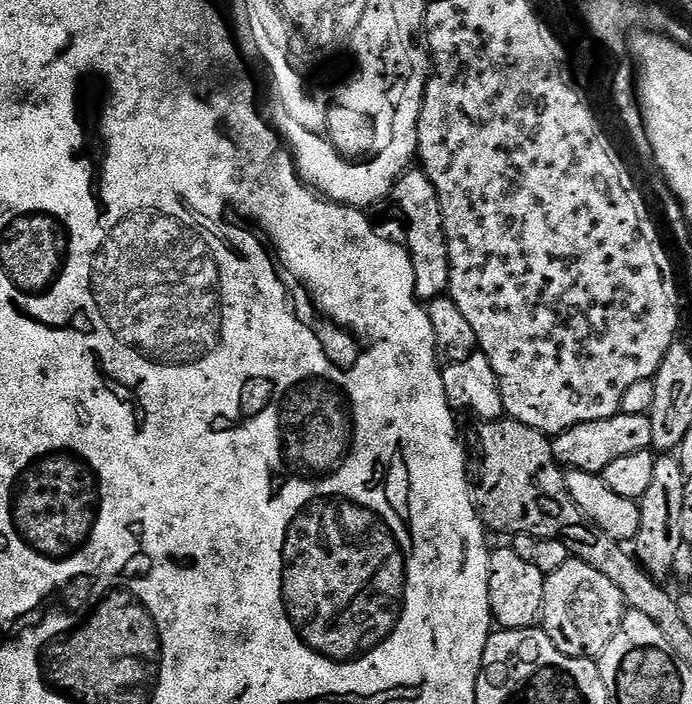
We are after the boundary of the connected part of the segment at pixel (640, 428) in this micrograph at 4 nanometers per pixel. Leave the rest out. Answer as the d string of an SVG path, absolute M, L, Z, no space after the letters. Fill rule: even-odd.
M621 412L614 418L606 418L602 422L582 422L561 436L552 440L552 453L558 463L565 469L574 472L594 472L602 474L610 462L622 458L625 454L638 454L652 448L650 438L650 418L642 414L626 414Z

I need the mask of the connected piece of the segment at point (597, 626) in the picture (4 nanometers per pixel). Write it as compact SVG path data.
M570 558L566 566L554 570L554 574L544 577L544 619L545 634L570 658L596 660L610 646L610 638L618 634L626 605L622 590L598 574L594 566L581 560Z

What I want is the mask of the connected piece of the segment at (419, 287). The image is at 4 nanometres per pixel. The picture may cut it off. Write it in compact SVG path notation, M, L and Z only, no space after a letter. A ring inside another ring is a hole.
M413 166L392 187L390 200L396 203L397 210L404 215L404 224L408 227L406 247L414 266L416 298L421 302L437 300L447 293L450 282L450 258L438 190L434 190L434 182L430 182L423 168Z

